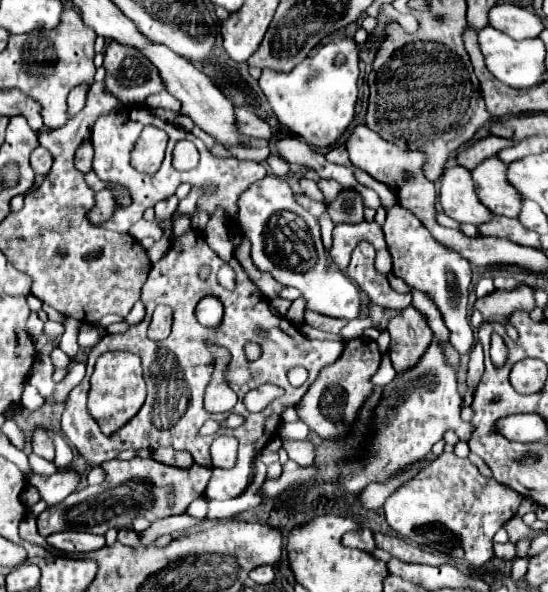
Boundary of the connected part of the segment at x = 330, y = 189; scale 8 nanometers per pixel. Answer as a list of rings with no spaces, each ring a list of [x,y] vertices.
[[[321,179],[319,181],[319,189],[323,191],[327,205],[329,205],[329,199],[337,199],[337,195],[341,193],[341,185],[337,181],[325,181],[325,179]]]

